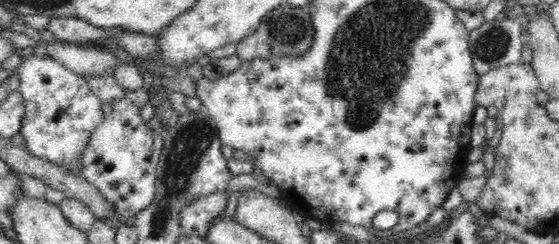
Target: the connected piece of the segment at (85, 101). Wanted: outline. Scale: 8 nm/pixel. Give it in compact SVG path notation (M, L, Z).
M31 52L26 53L17 73L20 95L26 101L20 130L25 139L24 148L34 156L64 167L66 173L80 175L77 160L82 151L85 151L92 131L102 120L99 96L92 92L82 75L70 71L47 54L39 58Z

